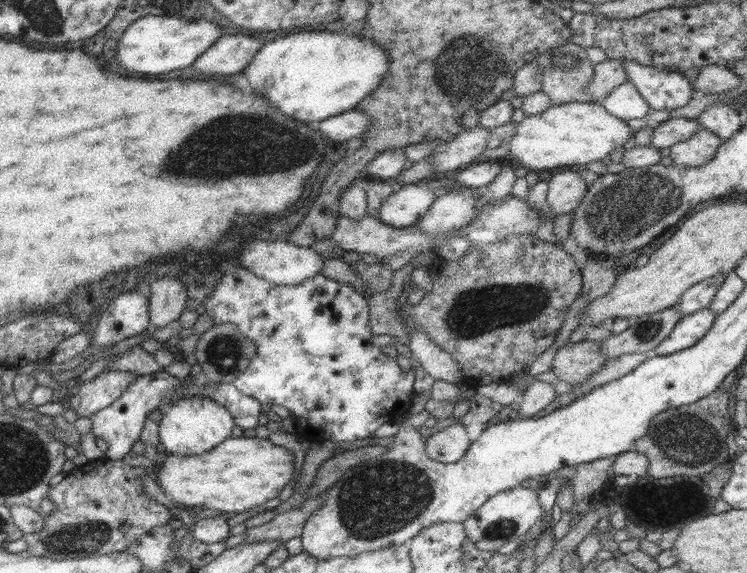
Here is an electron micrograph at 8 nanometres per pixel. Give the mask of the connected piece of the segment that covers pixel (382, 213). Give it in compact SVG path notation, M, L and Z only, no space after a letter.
M412 184L403 185L398 192L392 192L380 206L378 211L378 219L388 226L394 226L394 228L406 228L413 226L414 223L418 222L420 218L426 214L426 211L430 209L430 205L434 203L434 186L431 184Z

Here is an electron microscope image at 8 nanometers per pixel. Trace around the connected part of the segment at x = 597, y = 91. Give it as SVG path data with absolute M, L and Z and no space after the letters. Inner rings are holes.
M607 59L593 68L592 79L585 87L585 94L592 97L592 102L602 102L614 88L629 81L621 60Z

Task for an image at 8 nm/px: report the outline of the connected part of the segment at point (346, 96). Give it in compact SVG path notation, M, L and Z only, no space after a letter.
M339 31L286 32L286 38L266 42L244 68L250 88L274 108L300 122L320 122L318 130L336 142L364 136L369 117L353 108L379 90L389 70L389 56L374 40Z

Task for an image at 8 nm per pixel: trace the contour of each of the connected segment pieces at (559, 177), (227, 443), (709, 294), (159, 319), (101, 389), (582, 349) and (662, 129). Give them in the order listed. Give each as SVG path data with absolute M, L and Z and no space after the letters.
M566 170L555 174L549 182L546 198L547 204L552 208L552 214L574 212L588 188L580 172Z
M257 436L228 437L224 442L216 445L200 455L180 456L165 452L163 457L157 460L154 477L162 492L184 506L202 506L213 508L224 514L239 514L244 510L252 510L270 500L278 497L282 489L292 480L295 472L294 453L282 445L276 445L270 439L262 439Z
M728 273L716 274L716 276L706 278L706 280L688 288L684 295L682 295L682 299L675 304L678 312L680 312L680 316L683 317L708 306L710 301L714 299L718 287L724 283L726 277L728 277Z
M152 278L150 281L149 321L154 328L162 329L178 321L188 304L186 286L178 278Z
M120 370L102 371L95 378L81 385L77 394L72 394L69 408L80 414L80 418L91 417L94 412L110 406L120 398L134 379L138 379L138 374L120 372Z
M579 341L568 342L558 350L553 359L552 369L559 380L565 380L570 384L582 383L600 367L608 362L606 354L600 354L601 342Z
M672 117L667 122L662 122L659 126L656 126L650 145L659 149L672 146L690 138L699 128L700 124L696 119Z

